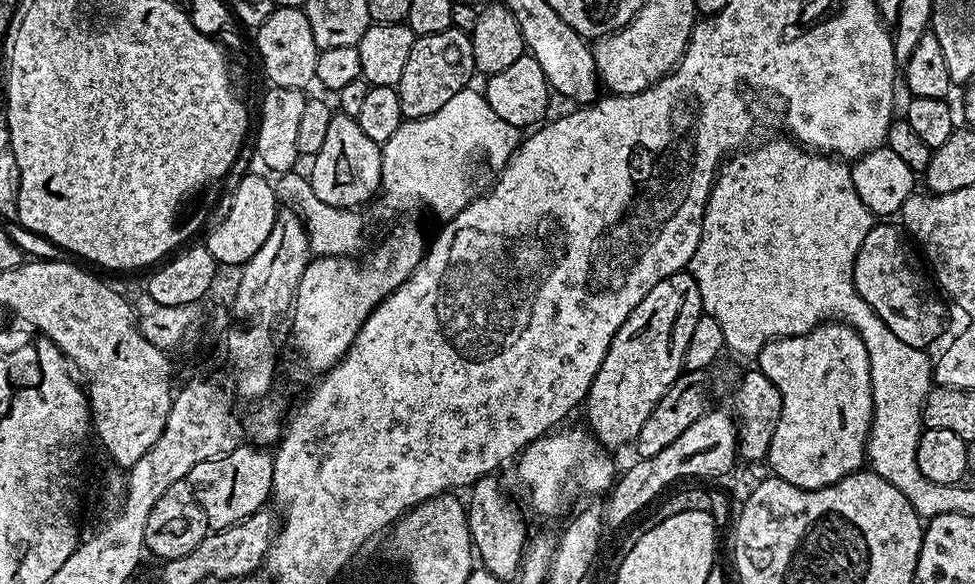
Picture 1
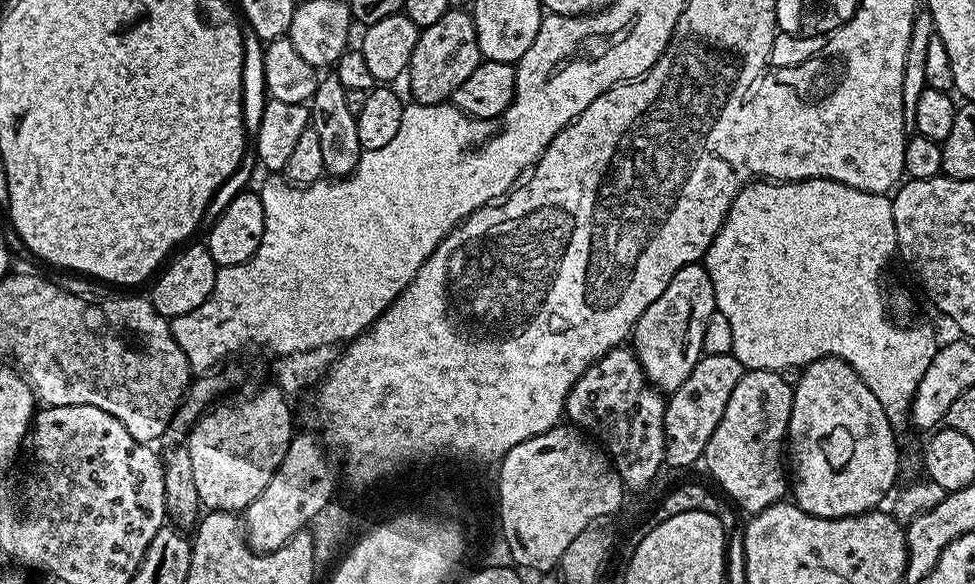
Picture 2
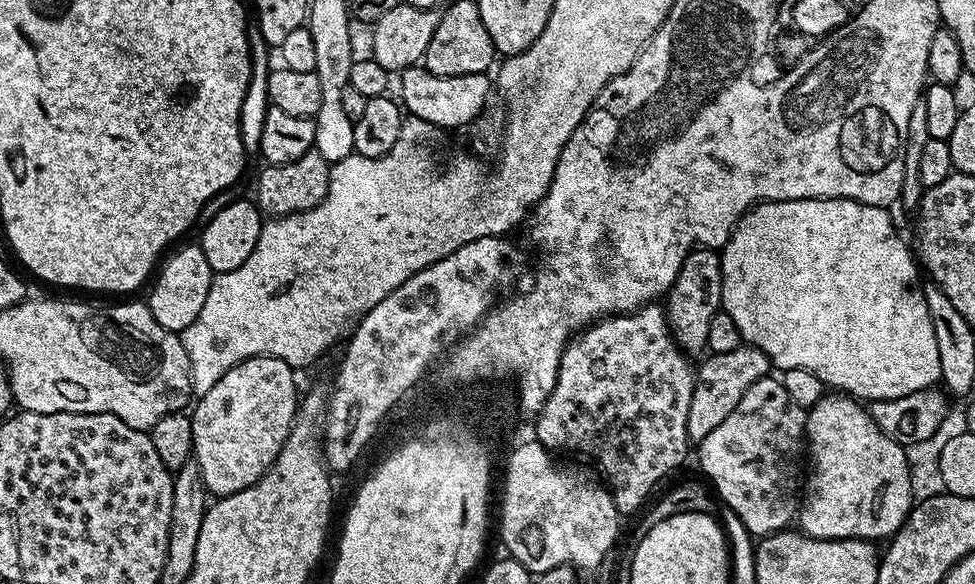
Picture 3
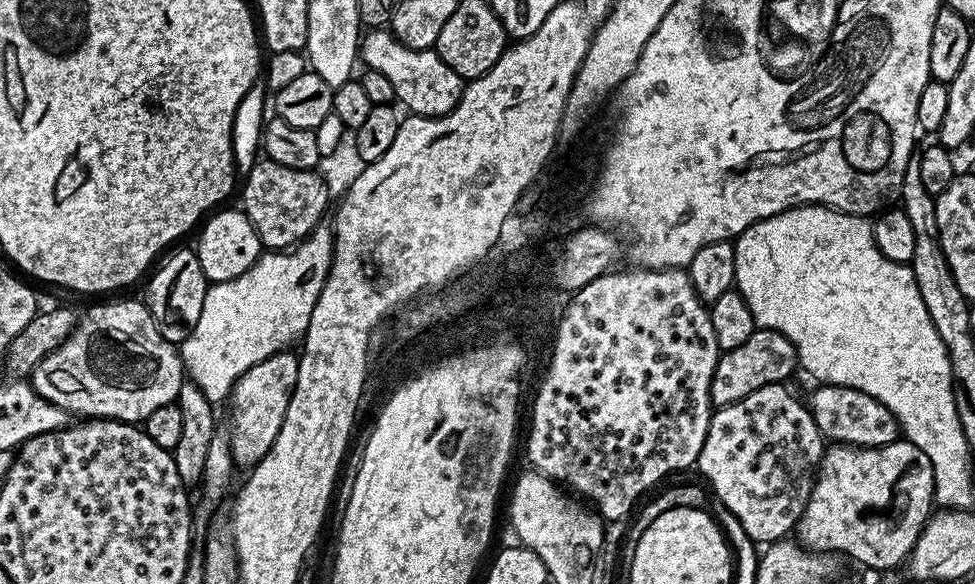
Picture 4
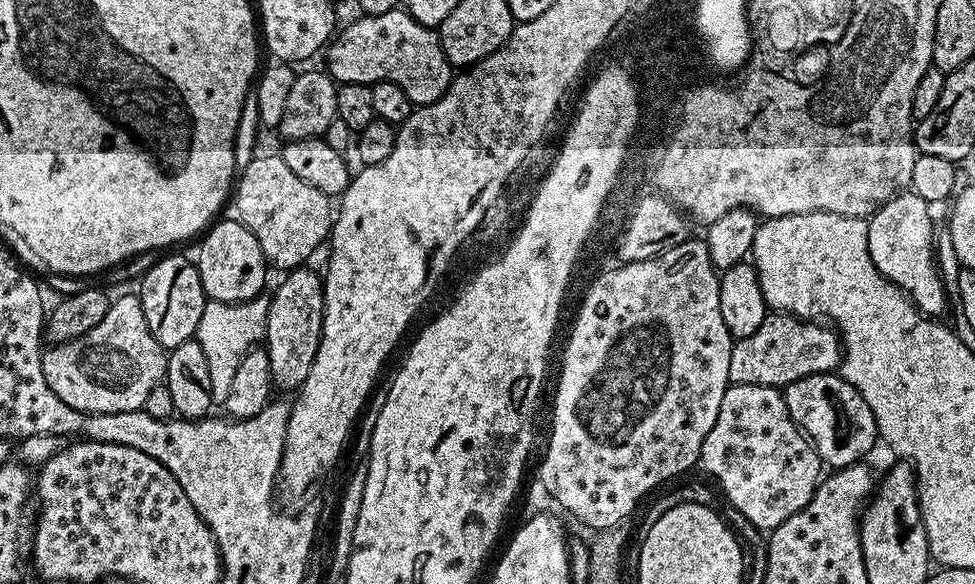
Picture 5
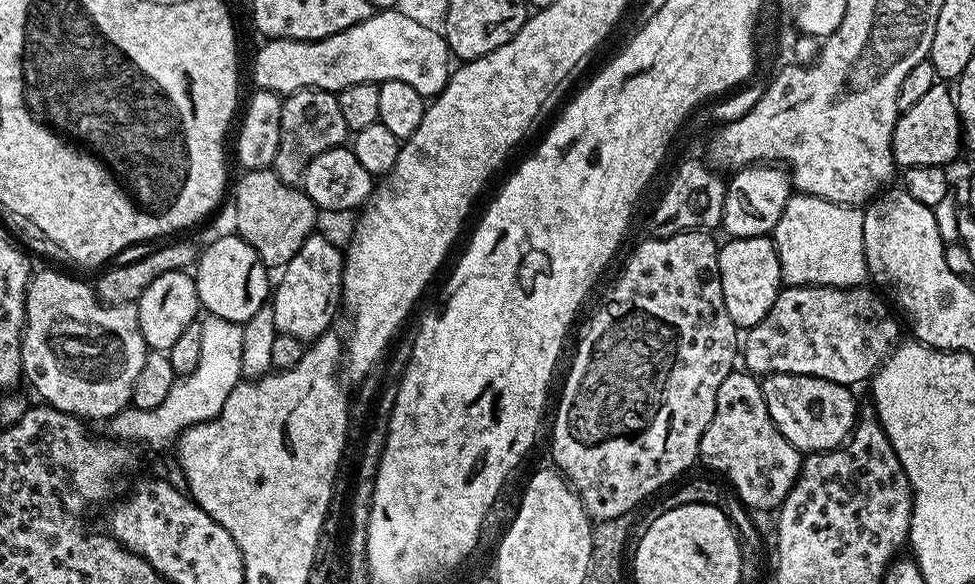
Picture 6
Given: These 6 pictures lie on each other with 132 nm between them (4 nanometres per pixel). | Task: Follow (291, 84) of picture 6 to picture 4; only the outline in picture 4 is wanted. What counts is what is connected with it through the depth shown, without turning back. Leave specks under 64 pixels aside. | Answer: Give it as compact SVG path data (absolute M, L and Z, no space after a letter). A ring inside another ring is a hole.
M372 30L363 37L360 56L368 68L386 74L396 91L396 100L408 107L409 113L417 116L444 116L456 108L466 87L446 62L434 50L427 48L408 48L390 30Z

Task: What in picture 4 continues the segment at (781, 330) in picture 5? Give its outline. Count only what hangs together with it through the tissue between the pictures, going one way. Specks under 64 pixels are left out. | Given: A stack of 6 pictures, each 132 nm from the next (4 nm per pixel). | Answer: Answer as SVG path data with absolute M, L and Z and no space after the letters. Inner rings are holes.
M757 328L750 338L746 338L746 342L742 342L742 346L734 346L734 350L720 353L720 361L712 379L712 399L721 405L732 404L746 398L746 394L754 394L754 390L762 386L787 381L787 376L797 371L797 368L796 351L792 343L773 328Z

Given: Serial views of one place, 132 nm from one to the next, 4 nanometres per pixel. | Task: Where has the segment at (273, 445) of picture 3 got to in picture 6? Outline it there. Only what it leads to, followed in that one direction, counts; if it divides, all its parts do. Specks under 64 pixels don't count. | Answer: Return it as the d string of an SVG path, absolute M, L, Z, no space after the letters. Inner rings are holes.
M313 234L306 238L306 242L302 242L302 246L298 250L298 254L294 254L294 258L290 258L290 262L285 264L279 273L280 281L275 281L274 291L270 296L270 303L274 310L274 326L277 333L281 337L289 336L292 340L305 340L311 342L316 340L333 327L332 319L336 316L336 308L341 307L342 278L344 277L344 252L332 240L327 240L321 234Z

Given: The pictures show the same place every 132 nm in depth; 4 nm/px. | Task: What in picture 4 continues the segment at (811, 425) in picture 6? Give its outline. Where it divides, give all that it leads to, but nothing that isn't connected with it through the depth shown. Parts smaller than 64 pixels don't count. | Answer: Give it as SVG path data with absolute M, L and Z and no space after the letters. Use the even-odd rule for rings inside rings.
M820 384L812 392L810 399L812 417L825 441L836 444L851 444L853 448L877 448L897 443L901 435L896 416L886 410L870 394L862 394L843 384Z

